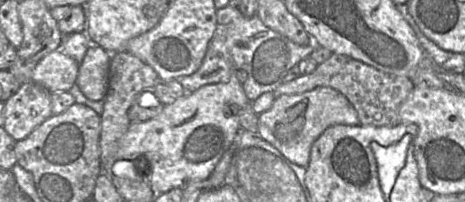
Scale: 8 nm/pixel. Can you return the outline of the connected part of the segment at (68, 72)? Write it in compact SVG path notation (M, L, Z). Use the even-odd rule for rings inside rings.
M57 49L37 63L31 81L51 93L69 91L77 82L79 68L77 61Z

